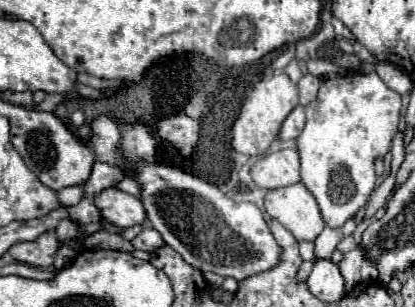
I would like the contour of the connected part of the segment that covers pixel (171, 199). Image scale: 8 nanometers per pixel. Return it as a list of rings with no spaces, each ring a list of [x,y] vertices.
[[[139,162],[133,168],[137,170],[137,180],[143,186],[141,200],[147,210],[147,220],[155,230],[161,232],[163,240],[175,252],[179,252],[183,260],[189,262],[193,268],[201,272],[215,272],[223,278],[233,276],[235,280],[245,280],[253,274],[271,270],[281,260],[281,246],[277,246],[277,240],[273,238],[263,218],[263,212],[253,202],[233,202],[217,186],[197,176],[191,176],[179,168],[163,164],[147,164],[147,162]]]

